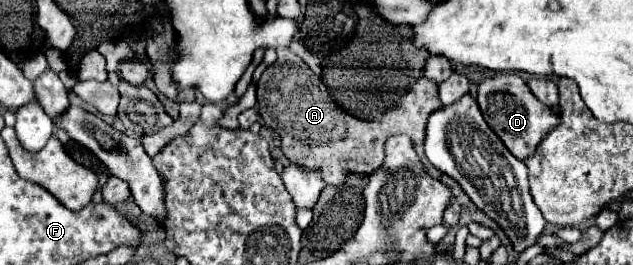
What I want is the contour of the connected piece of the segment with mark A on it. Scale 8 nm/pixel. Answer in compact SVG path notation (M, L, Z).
M271 64L259 78L257 84L259 114L265 124L279 134L285 156L307 168L319 168L327 184L341 184L345 174L371 174L385 160L385 142L395 134L407 134L415 138L415 152L423 160L423 140L425 140L425 120L429 112L441 108L437 96L437 84L421 76L413 88L407 90L401 104L385 112L383 120L367 122L359 120L345 110L341 110L329 96L325 84L319 76L311 72L309 66L297 64Z

